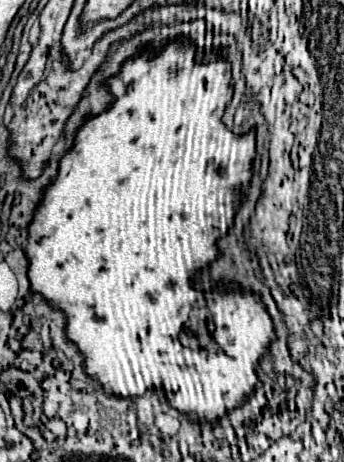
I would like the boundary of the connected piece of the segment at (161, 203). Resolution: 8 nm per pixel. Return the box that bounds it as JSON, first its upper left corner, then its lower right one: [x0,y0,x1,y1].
[26,40,274,422]

